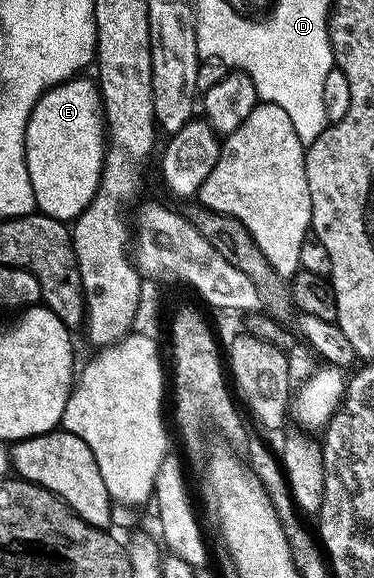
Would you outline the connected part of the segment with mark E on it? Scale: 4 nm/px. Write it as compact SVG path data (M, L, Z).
M78 76L54 90L48 90L39 100L39 104L35 104L35 112L31 112L25 137L27 172L31 176L31 188L35 188L37 210L66 224L72 224L81 218L95 200L97 189L101 186L106 153L107 128L103 123L103 103L98 83L88 82L85 76Z

